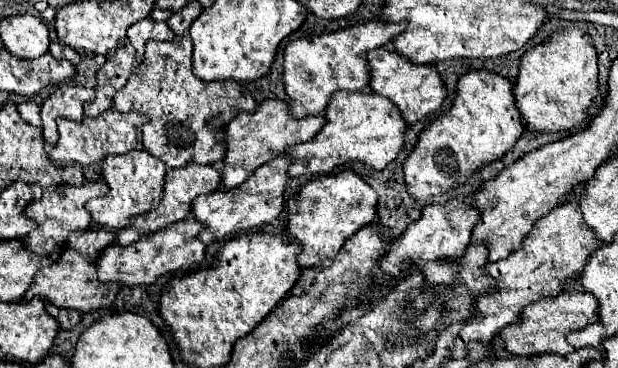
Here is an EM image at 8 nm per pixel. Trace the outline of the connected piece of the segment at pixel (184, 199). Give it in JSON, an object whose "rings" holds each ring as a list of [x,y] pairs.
{"rings":[[[188,164],[186,168],[174,168],[166,174],[166,184],[164,184],[164,192],[162,192],[162,200],[156,206],[156,210],[150,210],[142,216],[134,216],[132,224],[118,230],[116,232],[116,242],[126,246],[132,244],[134,240],[138,240],[138,236],[146,234],[146,232],[156,232],[158,228],[166,228],[178,220],[188,218],[190,214],[190,200],[194,200],[200,194],[208,194],[220,188],[220,172],[214,170],[212,166],[198,166],[198,164]]]}

